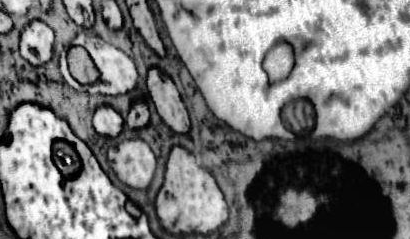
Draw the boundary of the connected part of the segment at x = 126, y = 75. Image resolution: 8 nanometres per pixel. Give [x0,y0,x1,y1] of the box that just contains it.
[74,30,138,96]

